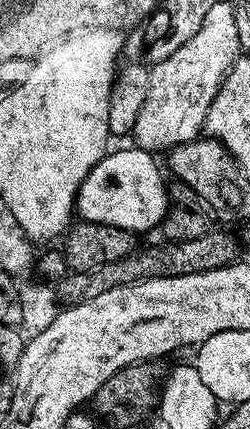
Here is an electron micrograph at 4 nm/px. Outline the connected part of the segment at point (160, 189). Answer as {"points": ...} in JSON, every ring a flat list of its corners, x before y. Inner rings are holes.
{"points":[[137,147,130,149,118,149,107,152,105,157,99,159,96,167,88,171,84,183,78,189,76,209,79,214,88,215,89,220,96,223,104,223,112,227,127,229,129,233,141,235,149,229,157,230,166,218,166,208,170,205,168,185,162,182,162,173,158,170,155,158,148,155,144,150]]}

